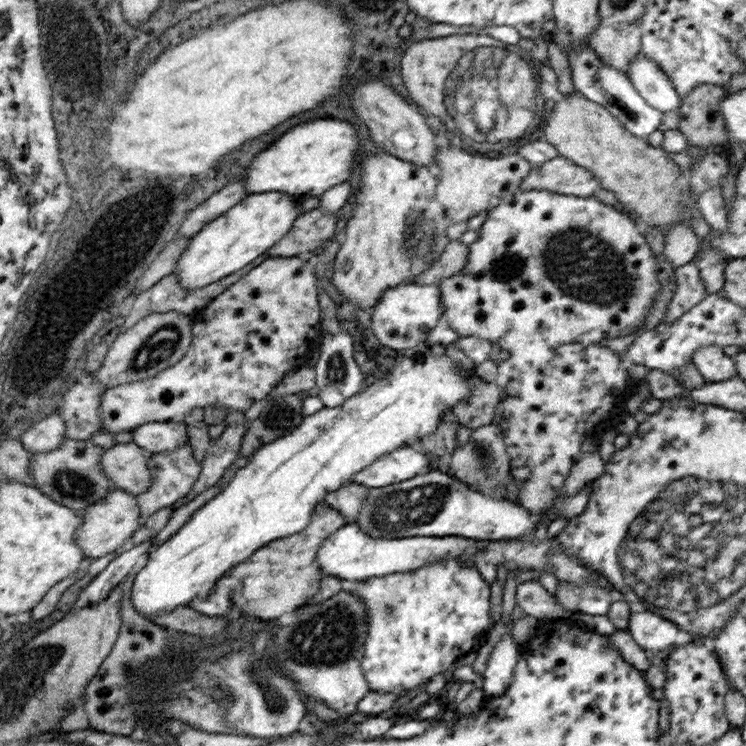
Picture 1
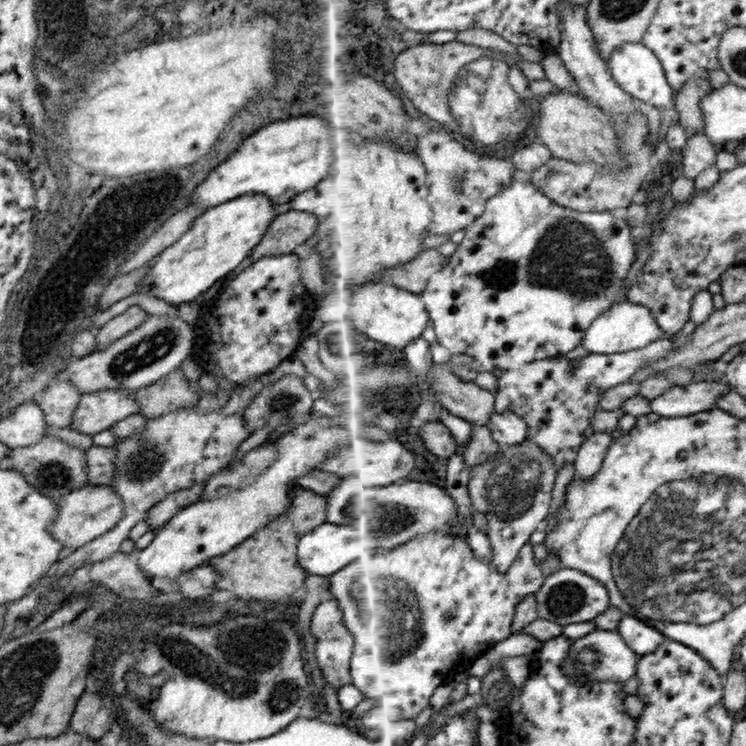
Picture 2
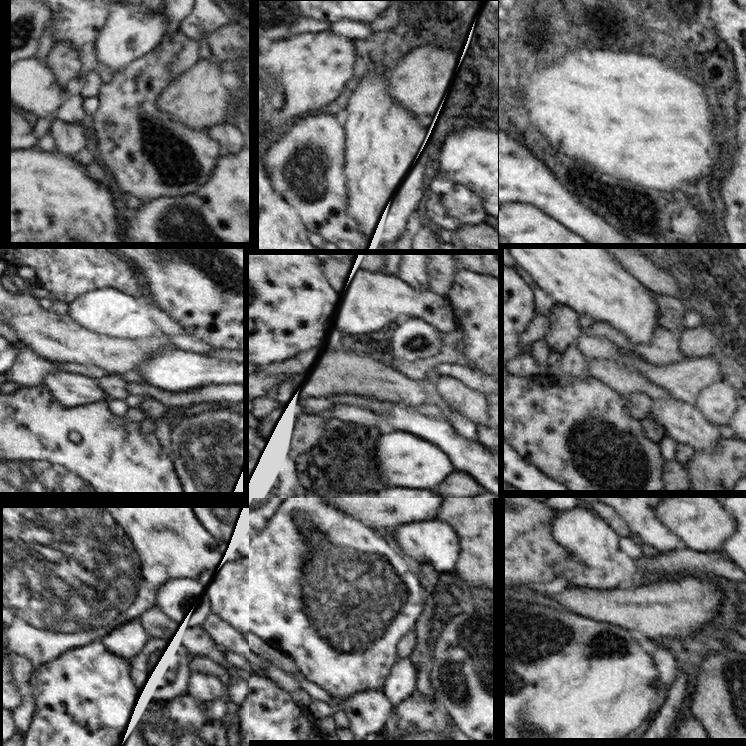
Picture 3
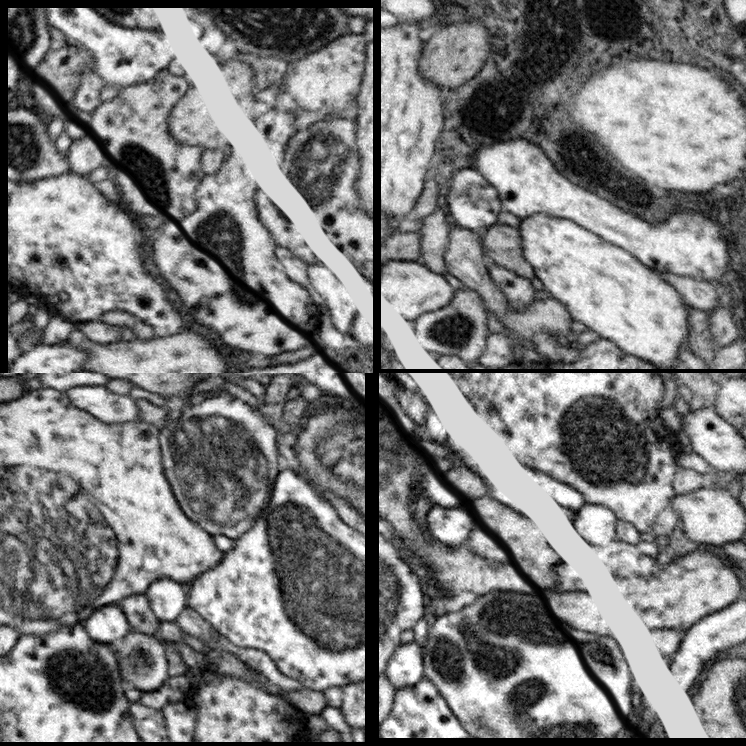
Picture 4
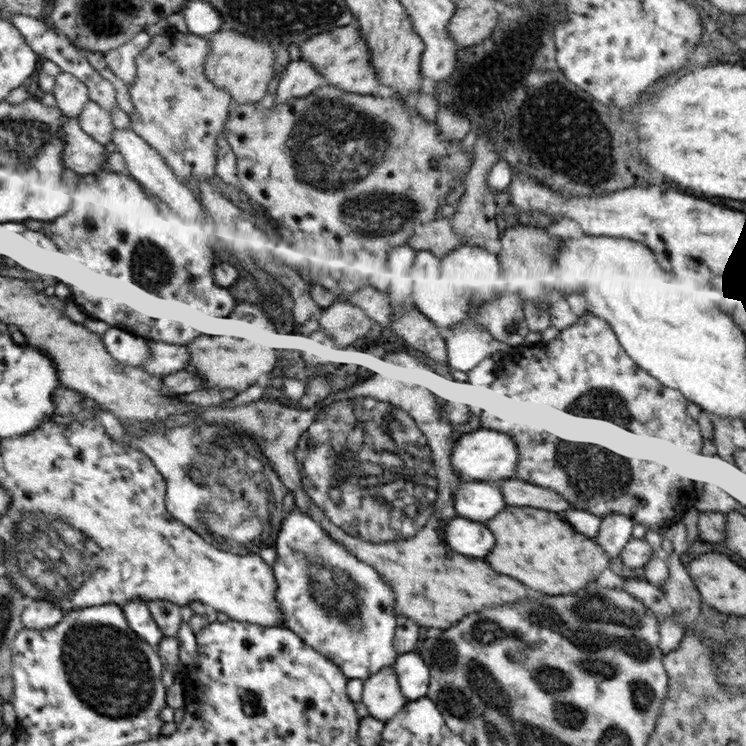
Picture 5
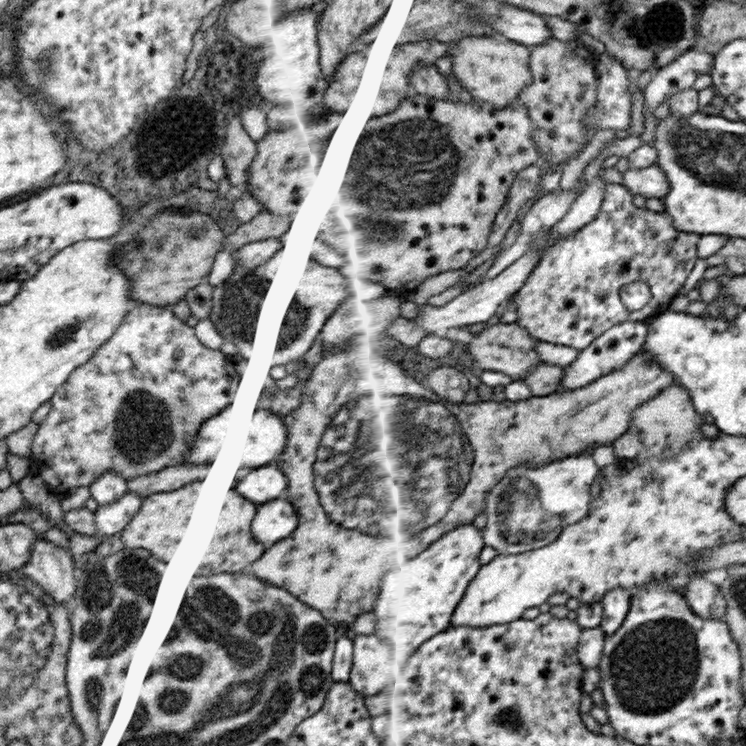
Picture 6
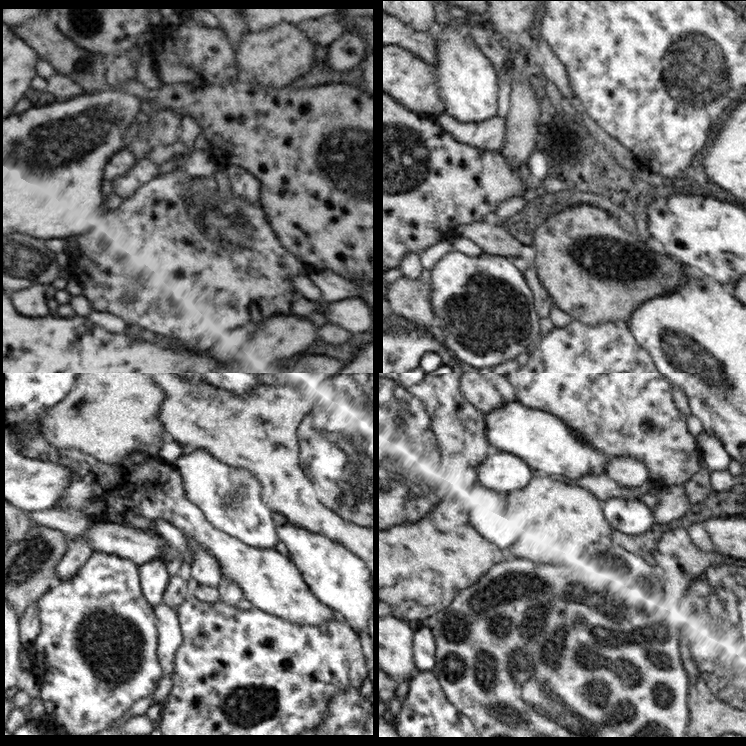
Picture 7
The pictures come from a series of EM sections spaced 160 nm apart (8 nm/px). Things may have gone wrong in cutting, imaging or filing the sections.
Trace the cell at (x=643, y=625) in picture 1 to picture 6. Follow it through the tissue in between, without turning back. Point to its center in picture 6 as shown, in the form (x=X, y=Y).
(x=614, y=604)

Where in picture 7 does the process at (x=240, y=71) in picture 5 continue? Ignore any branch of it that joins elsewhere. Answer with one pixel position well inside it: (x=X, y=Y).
(x=281, y=55)

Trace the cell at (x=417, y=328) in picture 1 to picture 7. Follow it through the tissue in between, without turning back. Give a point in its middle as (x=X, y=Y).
(x=486, y=309)

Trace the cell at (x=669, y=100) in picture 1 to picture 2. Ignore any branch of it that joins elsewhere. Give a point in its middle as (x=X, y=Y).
(x=631, y=67)

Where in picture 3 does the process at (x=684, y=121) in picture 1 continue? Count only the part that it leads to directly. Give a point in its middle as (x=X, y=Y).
(x=66, y=60)

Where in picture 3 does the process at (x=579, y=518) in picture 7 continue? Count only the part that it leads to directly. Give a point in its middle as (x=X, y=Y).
(x=512, y=544)

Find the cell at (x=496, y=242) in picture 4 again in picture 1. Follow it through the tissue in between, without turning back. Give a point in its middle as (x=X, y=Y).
(x=313, y=229)

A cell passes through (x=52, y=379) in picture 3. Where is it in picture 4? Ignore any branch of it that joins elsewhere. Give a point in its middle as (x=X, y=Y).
(x=100, y=401)

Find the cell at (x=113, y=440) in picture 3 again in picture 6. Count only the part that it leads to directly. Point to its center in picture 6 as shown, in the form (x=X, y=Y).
(x=646, y=517)

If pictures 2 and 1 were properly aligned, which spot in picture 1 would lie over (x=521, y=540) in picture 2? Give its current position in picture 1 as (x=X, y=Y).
(x=521, y=534)

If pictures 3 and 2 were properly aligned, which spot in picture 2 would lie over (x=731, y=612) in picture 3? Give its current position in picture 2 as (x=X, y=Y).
(x=33, y=609)

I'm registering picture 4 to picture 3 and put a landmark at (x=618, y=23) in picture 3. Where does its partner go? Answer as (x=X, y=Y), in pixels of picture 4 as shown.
(x=628, y=25)

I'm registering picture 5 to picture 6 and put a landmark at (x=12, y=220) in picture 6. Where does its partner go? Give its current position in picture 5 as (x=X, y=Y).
(x=722, y=219)

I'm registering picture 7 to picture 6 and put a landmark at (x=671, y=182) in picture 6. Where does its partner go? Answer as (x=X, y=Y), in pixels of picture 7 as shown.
(x=78, y=180)

